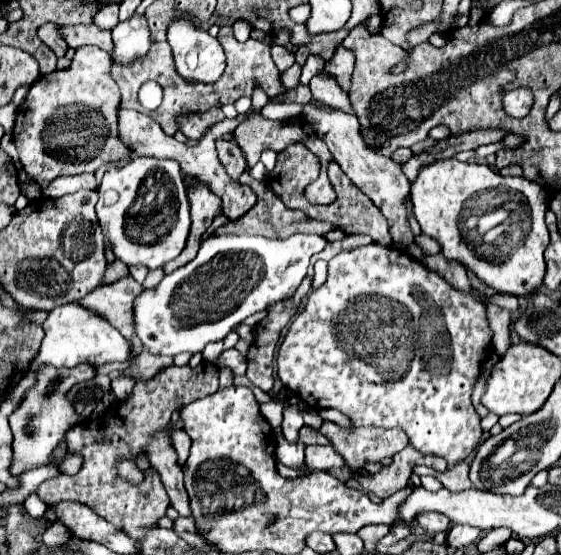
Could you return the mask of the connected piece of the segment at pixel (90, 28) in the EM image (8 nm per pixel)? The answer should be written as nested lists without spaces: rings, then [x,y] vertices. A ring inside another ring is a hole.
[[[95,23],[89,25],[63,25],[61,27],[61,35],[67,41],[69,47],[77,49],[83,45],[97,45],[101,49],[105,49],[107,53],[113,51],[113,39],[111,39],[111,31],[97,27]]]

